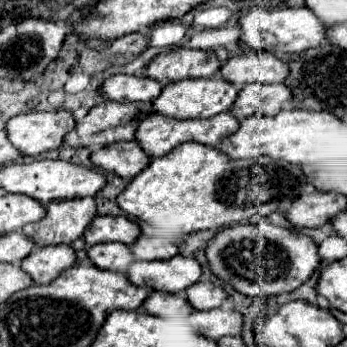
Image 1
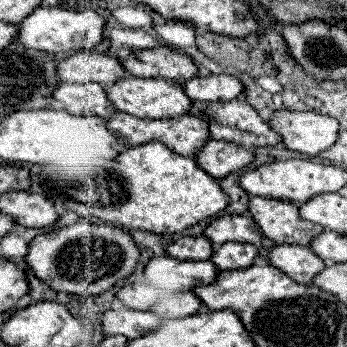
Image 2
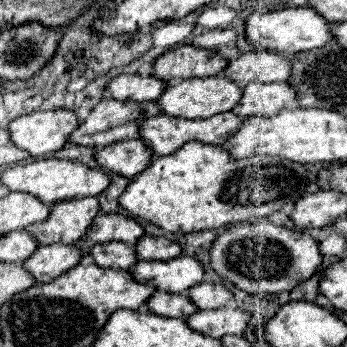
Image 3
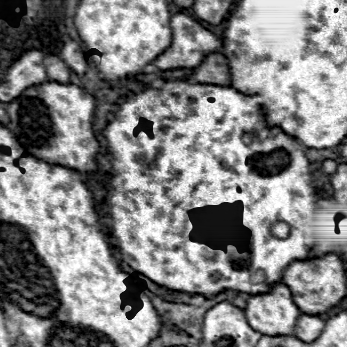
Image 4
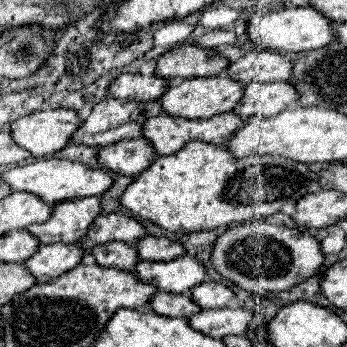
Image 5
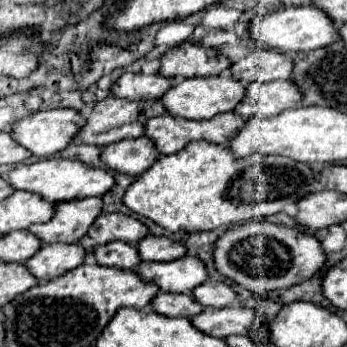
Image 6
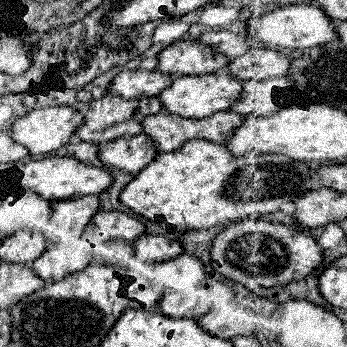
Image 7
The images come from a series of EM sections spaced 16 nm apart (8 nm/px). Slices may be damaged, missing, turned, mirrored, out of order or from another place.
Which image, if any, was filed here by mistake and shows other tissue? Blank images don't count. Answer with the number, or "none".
4

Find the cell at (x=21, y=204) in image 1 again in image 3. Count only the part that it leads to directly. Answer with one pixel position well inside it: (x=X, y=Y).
(x=15, y=211)

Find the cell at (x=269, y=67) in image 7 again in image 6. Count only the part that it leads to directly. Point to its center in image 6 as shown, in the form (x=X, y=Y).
(x=260, y=66)

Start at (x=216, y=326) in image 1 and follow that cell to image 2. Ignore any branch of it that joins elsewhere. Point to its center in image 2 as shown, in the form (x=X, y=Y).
(x=132, y=324)

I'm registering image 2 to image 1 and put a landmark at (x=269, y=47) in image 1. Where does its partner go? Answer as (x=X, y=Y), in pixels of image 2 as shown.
(x=77, y=47)

